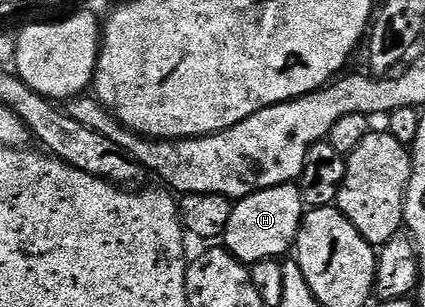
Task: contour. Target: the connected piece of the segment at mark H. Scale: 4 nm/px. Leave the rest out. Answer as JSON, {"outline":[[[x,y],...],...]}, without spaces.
{"outline":[[[296,183],[266,187],[266,191],[239,198],[232,206],[230,223],[226,223],[223,248],[249,267],[260,261],[283,258],[293,252],[305,212],[304,196]]]}

